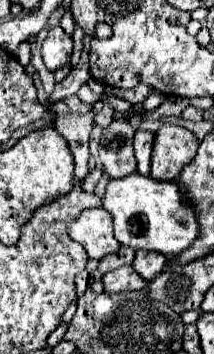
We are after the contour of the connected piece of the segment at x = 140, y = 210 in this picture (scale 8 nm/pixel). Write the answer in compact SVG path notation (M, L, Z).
M131 173L123 179L111 179L101 201L101 207L109 211L115 221L115 239L121 245L171 257L185 251L197 239L197 217L193 209L183 203L175 181L155 181L153 177Z

